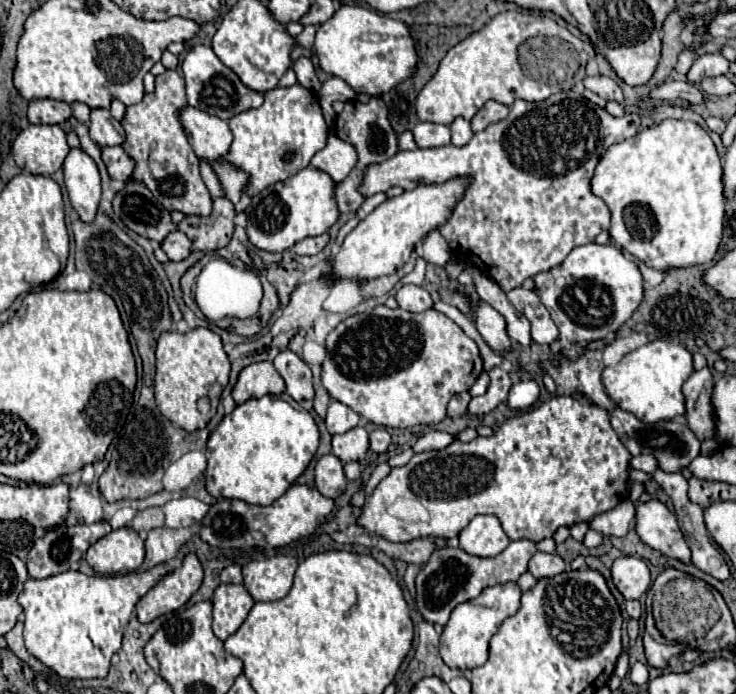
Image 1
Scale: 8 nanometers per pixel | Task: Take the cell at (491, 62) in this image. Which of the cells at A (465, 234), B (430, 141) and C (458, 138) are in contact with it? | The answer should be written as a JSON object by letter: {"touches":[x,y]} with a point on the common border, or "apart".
{"A":{"touches":[539,101]},"B":{"touches":[434,121]},"C":{"touches":[459,116]}}

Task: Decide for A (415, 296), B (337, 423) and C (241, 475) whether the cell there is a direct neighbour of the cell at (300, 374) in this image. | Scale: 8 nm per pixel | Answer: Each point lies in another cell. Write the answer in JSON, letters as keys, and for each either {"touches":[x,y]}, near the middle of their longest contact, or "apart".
{"A":"apart","B":"apart","C":{"touches":[292,397]}}

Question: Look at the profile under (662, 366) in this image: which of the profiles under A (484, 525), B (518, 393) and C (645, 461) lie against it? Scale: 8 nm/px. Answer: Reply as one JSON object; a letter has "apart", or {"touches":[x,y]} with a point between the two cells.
{"A":"apart","B":"apart","C":"apart"}

